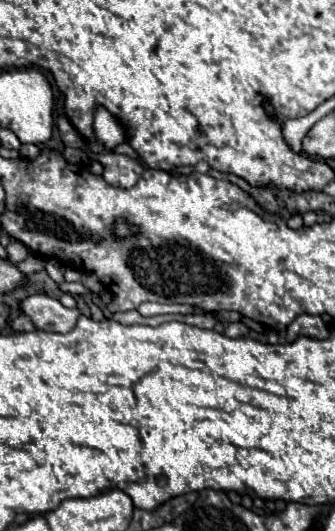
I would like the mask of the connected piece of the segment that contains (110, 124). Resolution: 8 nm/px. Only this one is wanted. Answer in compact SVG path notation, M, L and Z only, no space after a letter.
M96 108L94 134L96 134L96 140L104 144L106 150L112 150L114 146L118 146L126 140L124 138L124 126L104 108Z

